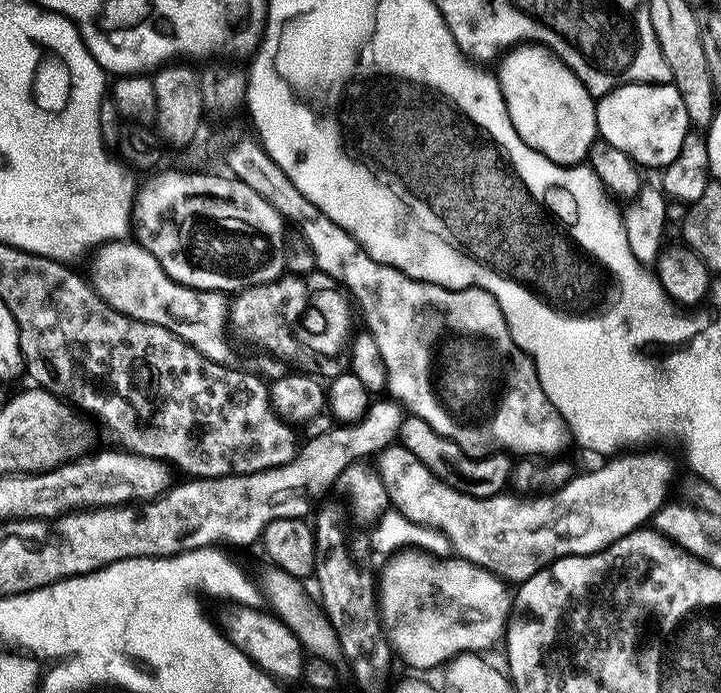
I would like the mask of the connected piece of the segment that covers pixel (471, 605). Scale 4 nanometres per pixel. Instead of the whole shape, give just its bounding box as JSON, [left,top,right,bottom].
[378,550,514,669]

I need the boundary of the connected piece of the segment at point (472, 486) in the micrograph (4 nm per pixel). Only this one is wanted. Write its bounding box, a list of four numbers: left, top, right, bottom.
[398,414,514,496]

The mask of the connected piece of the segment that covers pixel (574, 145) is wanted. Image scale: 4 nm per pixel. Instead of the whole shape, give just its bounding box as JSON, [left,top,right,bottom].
[499,42,598,166]

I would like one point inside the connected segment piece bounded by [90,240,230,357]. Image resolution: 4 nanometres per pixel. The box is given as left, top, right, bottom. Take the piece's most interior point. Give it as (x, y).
(128, 278)

